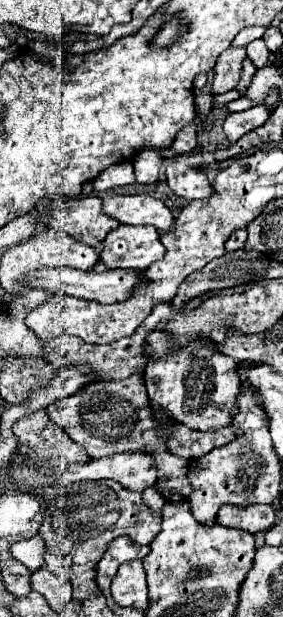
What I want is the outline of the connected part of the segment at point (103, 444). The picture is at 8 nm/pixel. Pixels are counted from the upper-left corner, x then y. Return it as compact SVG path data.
M132 374L120 382L92 382L80 388L76 394L60 398L46 408L48 416L76 442L80 444L90 458L106 458L126 450L144 450L156 458L158 472L164 474L156 482L156 490L164 496L166 502L180 502L190 496L188 478L174 478L174 472L188 472L188 462L184 458L166 454L166 440L156 430L158 420L154 416L150 398L144 388L144 376Z

